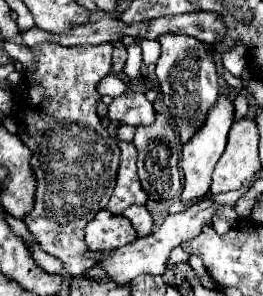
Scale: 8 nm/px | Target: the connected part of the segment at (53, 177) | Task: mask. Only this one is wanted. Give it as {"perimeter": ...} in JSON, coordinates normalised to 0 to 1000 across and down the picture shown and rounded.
{"perimeter":[[[160,142],[152,155],[129,155],[122,176],[144,223],[122,250],[99,250],[106,324],[91,365],[68,365],[68,459],[129,514],[114,554],[129,561],[144,608],[137,689],[129,709],[91,736],[91,750],[152,818],[160,845],[243,885],[243,905],[266,932],[304,932],[327,905],[365,892],[365,878],[335,865],[342,845],[319,824],[319,764],[357,723],[403,703],[441,628],[441,574],[456,561],[449,480],[388,432],[388,412],[365,378],[365,358],[388,338],[365,291],[426,236],[426,169],[433,155],[418,142],[373,155],[312,149],[266,162],[228,155],[213,142]]]}

